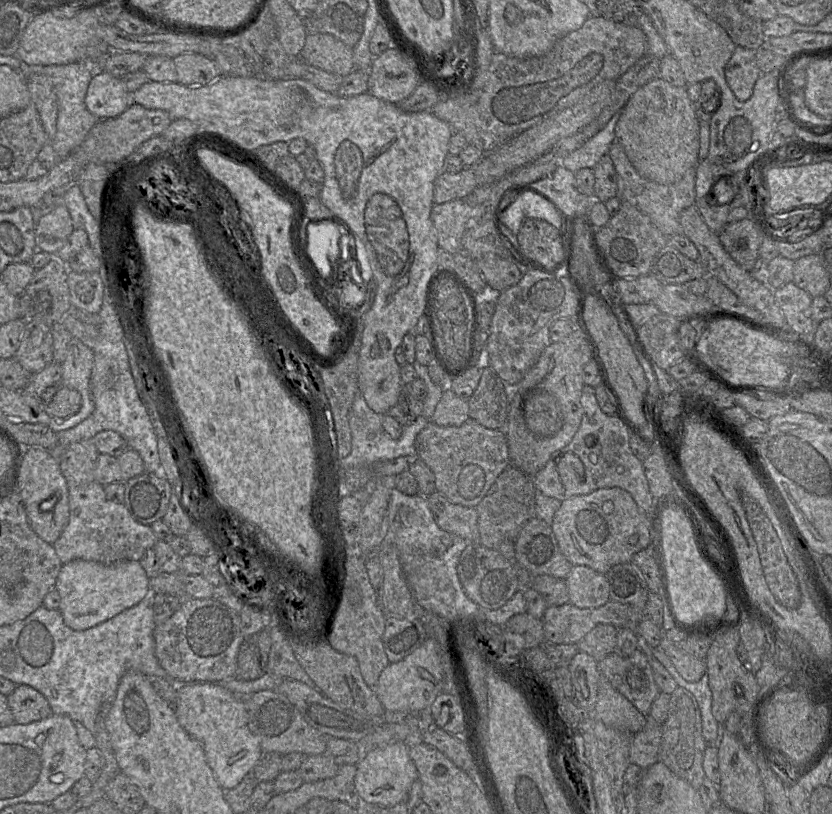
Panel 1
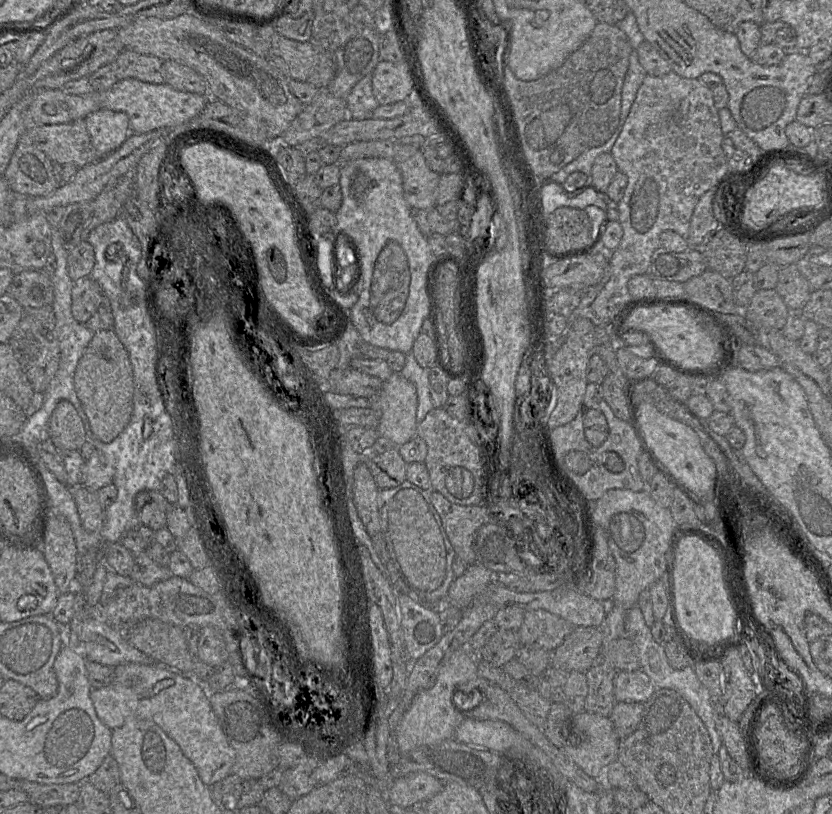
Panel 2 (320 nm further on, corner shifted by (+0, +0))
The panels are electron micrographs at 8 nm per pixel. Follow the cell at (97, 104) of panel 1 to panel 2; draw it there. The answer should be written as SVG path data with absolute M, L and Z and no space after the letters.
M100 109L87 115L84 120L99 158L119 148L130 134L129 118L124 112Z

